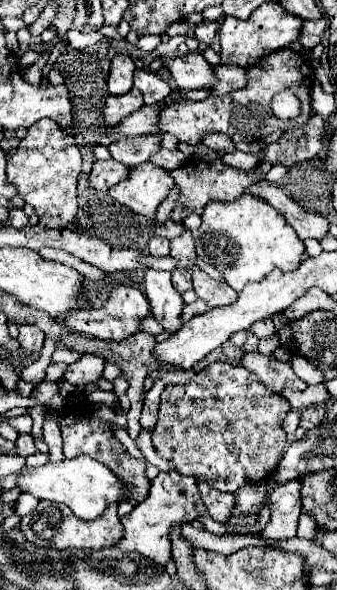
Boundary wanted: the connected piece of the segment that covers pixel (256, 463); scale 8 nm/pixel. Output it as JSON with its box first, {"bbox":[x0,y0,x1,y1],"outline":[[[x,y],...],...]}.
{"bbox":[152,361,288,493],"outline":[[[216,361],[196,373],[188,383],[164,387],[160,419],[152,433],[152,443],[160,457],[176,465],[178,473],[204,479],[210,487],[218,491],[234,493],[246,483],[264,479],[276,469],[288,441],[282,429],[282,421],[288,411],[288,401],[268,391],[260,383],[260,379],[256,379],[256,375],[252,375],[248,369]]]}

